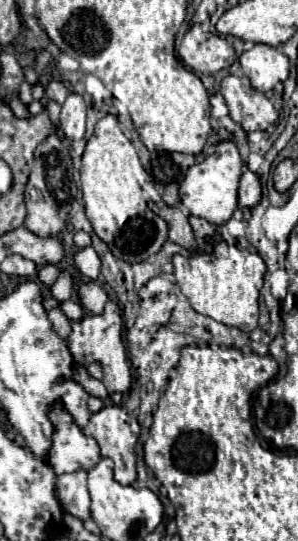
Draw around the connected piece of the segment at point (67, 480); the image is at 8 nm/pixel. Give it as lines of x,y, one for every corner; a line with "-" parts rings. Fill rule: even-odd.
77,470
57,478
57,490
61,504
73,516
85,520
89,516
89,492
87,492
87,472

